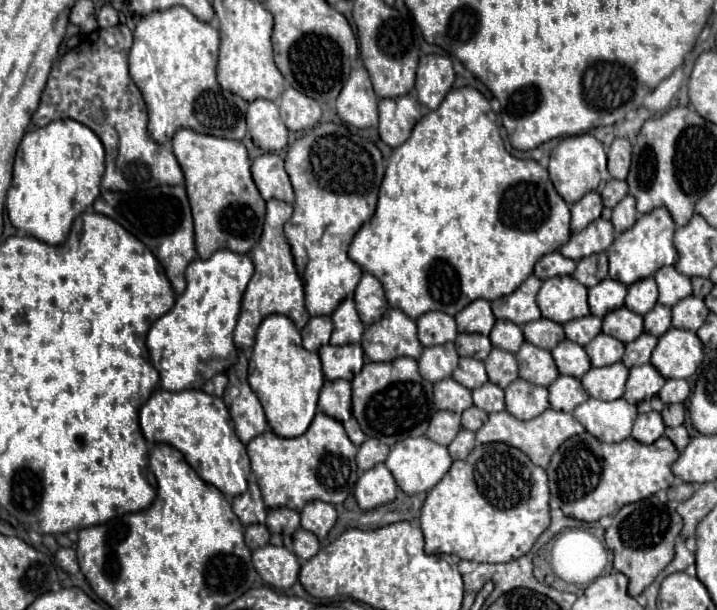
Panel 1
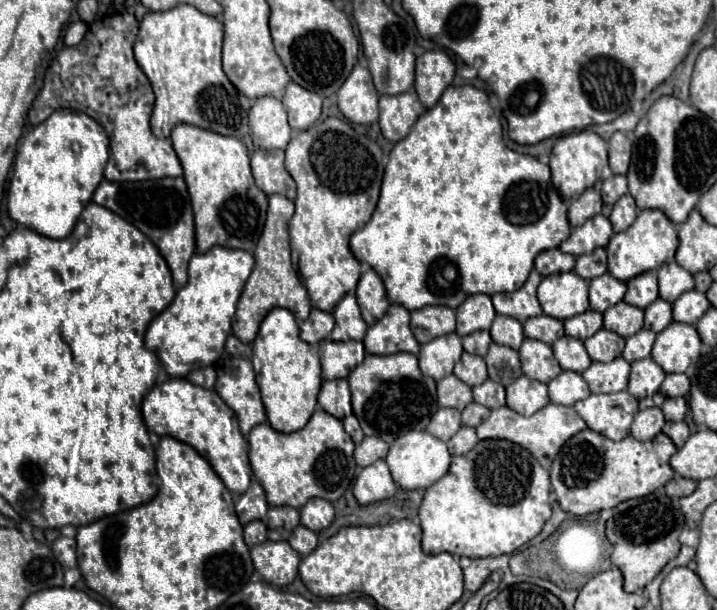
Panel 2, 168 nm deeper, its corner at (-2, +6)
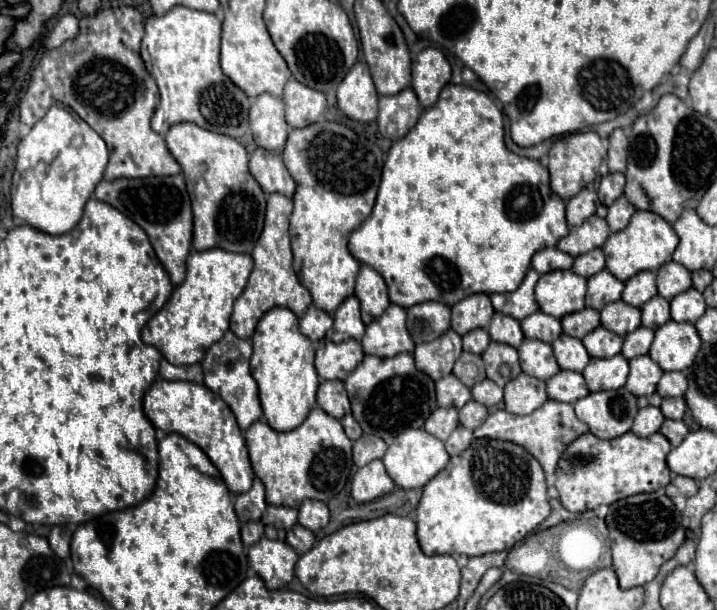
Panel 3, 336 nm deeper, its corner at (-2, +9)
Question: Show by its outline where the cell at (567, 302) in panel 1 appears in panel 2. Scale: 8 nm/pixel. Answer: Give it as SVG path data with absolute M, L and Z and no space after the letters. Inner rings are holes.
M574 271L548 275L538 285L538 301L546 315L560 321L580 315L590 309L588 281L584 281Z

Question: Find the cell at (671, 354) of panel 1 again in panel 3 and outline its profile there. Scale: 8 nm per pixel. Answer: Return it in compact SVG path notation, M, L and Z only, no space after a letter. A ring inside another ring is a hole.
M668 320L656 328L656 338L650 346L650 358L666 372L686 370L692 366L700 350L700 336L690 322Z

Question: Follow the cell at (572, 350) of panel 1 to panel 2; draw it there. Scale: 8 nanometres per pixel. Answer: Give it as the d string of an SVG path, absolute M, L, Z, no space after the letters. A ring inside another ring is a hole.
M560 337L560 341L556 341L552 345L552 349L554 349L554 357L562 369L582 373L592 363L586 349L584 349L584 343L580 339Z

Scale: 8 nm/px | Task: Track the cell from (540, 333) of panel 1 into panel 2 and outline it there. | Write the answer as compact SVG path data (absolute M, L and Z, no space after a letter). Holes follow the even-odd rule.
M540 315L524 323L524 333L528 339L538 339L538 341L544 341L546 345L552 345L556 339L564 337L564 325L554 317Z

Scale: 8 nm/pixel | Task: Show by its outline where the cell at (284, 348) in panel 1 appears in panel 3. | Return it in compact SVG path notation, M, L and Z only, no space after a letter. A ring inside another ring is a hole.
M272 308L264 318L260 318L252 336L252 346L254 354L250 358L250 368L260 388L266 422L278 432L294 430L316 406L316 390L320 382L314 368L314 344L300 334L298 318L292 310Z

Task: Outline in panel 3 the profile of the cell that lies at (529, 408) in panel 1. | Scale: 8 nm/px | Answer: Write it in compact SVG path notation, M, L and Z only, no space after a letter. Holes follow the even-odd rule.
M520 374L504 386L504 404L512 414L530 414L546 400L546 384L534 376Z

